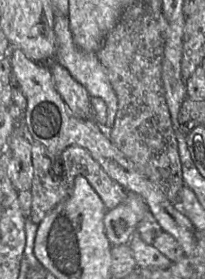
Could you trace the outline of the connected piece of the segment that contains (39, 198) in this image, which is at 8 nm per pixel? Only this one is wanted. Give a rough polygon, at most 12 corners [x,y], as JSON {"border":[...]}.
{"border":[[32,142],[31,210],[39,224],[78,175],[107,211],[125,189],[77,145],[59,156]]}

